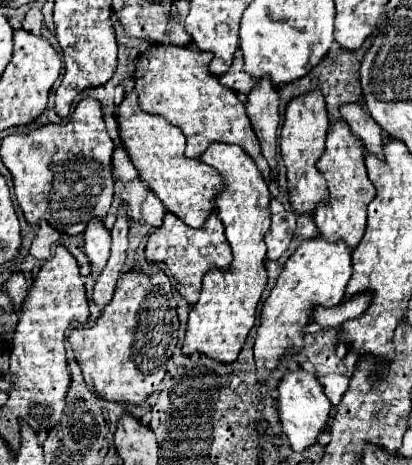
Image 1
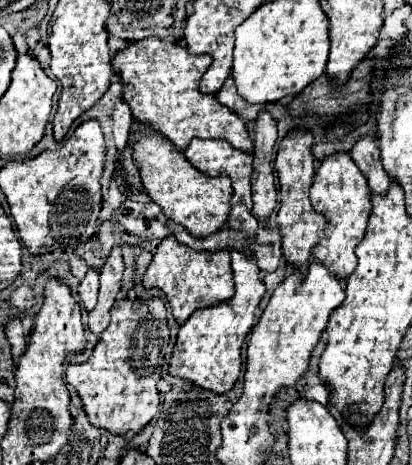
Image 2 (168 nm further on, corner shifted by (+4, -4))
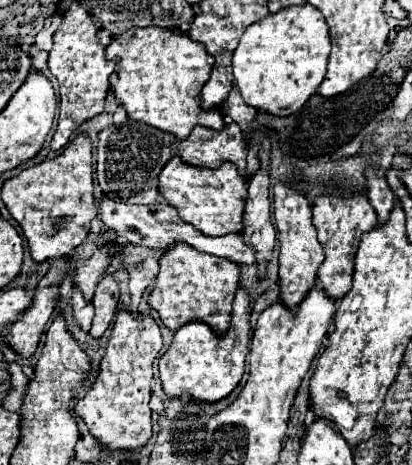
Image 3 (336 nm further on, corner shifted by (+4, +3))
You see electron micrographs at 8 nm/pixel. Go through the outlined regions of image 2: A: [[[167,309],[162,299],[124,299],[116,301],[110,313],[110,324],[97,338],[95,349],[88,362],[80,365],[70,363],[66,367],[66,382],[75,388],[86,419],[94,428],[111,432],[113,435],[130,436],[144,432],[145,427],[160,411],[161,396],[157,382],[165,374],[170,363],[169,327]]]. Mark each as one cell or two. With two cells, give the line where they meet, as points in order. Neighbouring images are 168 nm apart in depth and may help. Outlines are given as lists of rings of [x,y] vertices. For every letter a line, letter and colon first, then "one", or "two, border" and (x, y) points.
A: one

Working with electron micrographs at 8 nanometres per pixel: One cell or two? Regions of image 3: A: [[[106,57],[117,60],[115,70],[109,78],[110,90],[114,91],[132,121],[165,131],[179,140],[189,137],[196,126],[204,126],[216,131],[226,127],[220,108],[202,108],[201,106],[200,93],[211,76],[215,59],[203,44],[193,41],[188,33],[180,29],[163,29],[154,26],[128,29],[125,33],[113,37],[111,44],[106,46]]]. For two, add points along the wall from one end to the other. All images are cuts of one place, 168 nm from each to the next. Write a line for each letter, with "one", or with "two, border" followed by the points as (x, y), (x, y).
A: one

